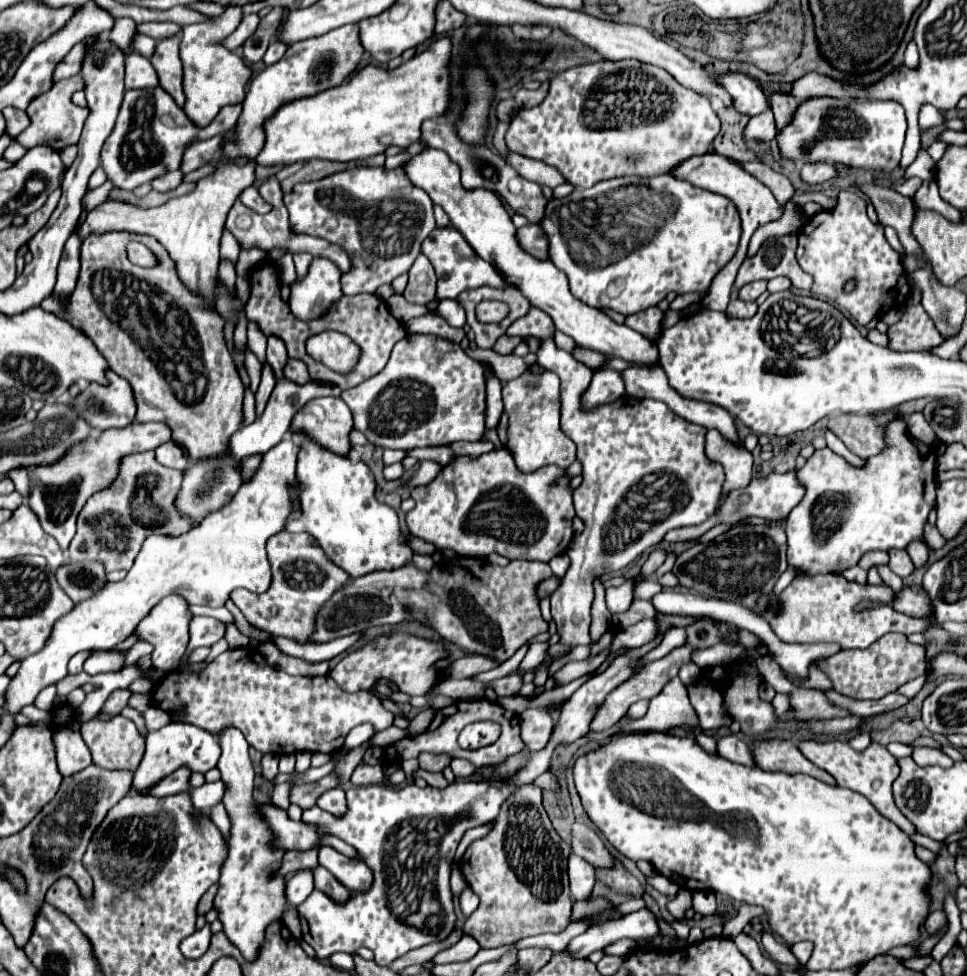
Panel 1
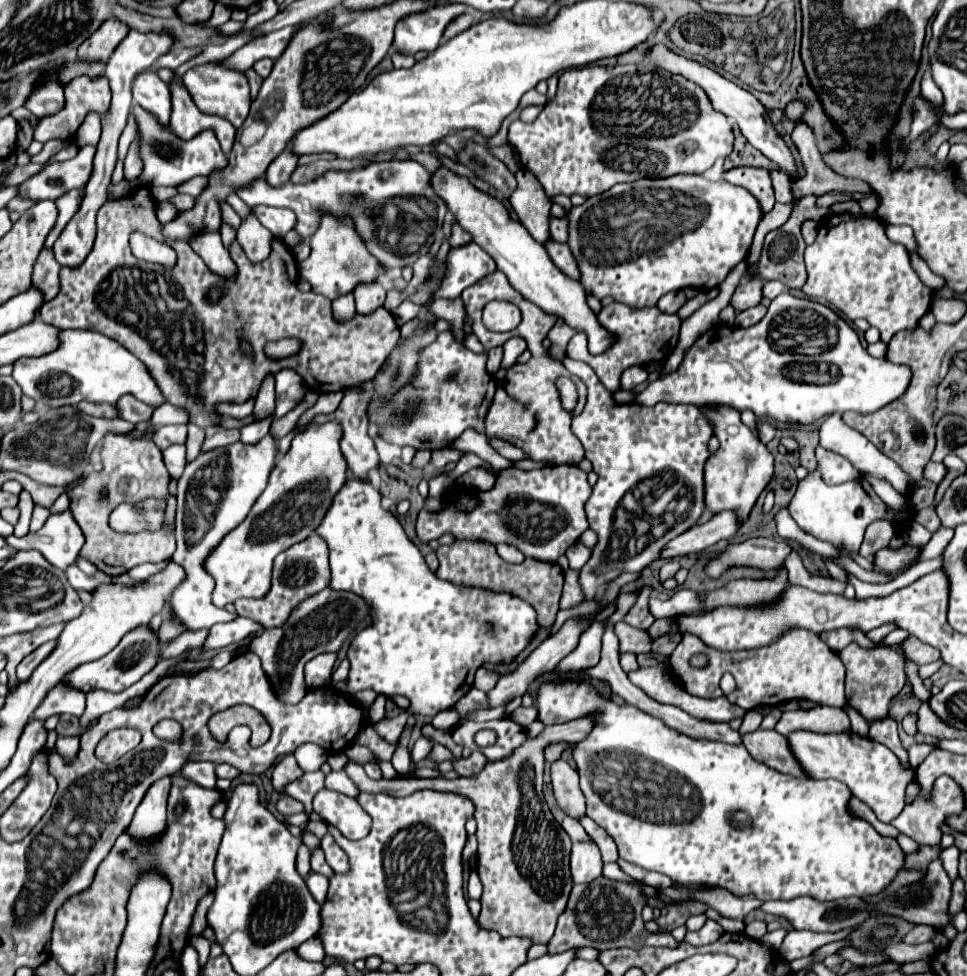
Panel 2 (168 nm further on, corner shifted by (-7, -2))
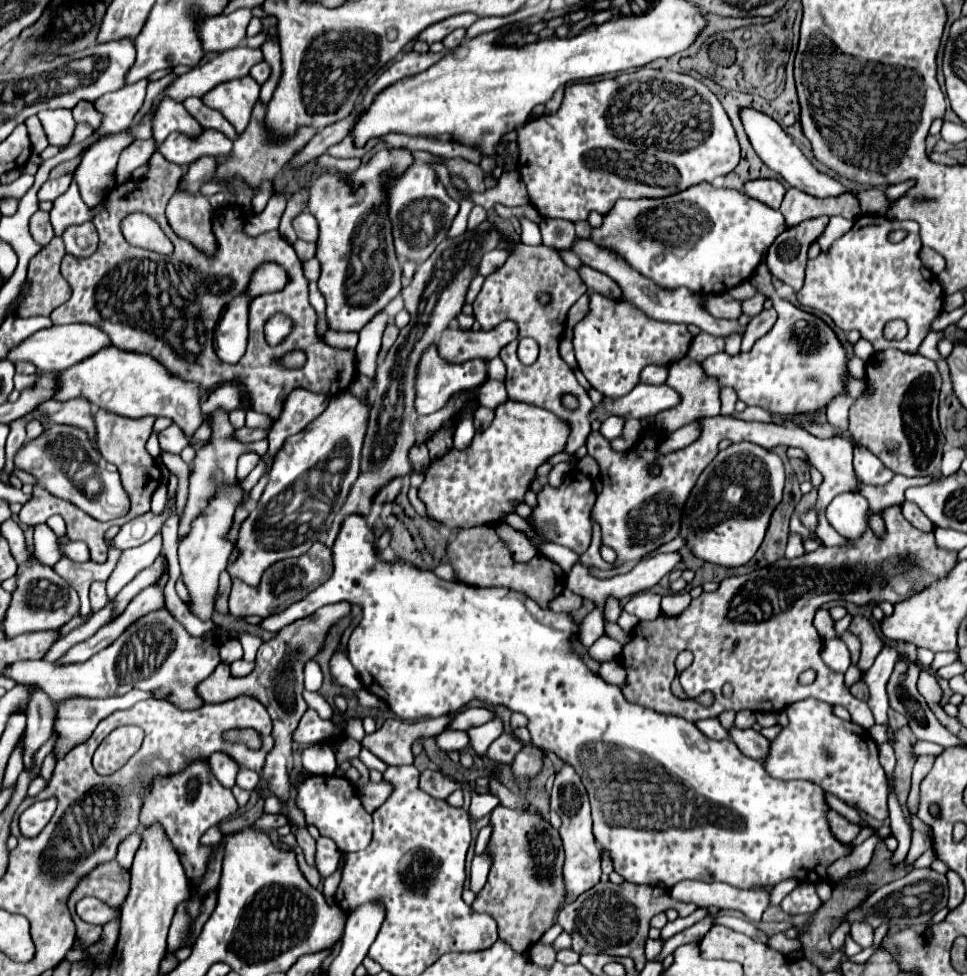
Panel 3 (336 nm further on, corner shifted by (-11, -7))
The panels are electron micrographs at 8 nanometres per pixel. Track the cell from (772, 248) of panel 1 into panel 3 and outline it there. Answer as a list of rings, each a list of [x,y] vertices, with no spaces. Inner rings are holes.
[[[828,217],[808,219],[778,235],[766,259],[770,273],[776,279],[790,285],[794,291],[800,291],[804,285],[808,247],[822,235],[826,225],[828,225]]]

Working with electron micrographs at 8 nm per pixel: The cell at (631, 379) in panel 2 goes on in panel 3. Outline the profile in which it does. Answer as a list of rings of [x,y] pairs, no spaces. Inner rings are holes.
[[[648,365],[644,367],[640,381],[660,385],[660,383],[666,383],[666,377],[668,377],[668,365]]]

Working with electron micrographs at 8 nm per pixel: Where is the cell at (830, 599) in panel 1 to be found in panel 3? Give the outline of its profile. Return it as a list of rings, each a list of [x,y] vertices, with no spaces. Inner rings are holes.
[[[790,533],[788,535],[788,547],[786,547],[786,557],[794,559],[804,555],[804,547],[802,547],[802,535],[798,533]]]

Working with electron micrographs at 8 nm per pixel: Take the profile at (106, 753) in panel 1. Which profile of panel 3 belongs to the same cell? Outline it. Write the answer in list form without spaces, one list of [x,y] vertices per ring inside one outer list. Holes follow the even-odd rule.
[[[134,725],[118,727],[108,735],[94,753],[94,769],[100,775],[110,775],[118,771],[142,745],[144,731]]]

